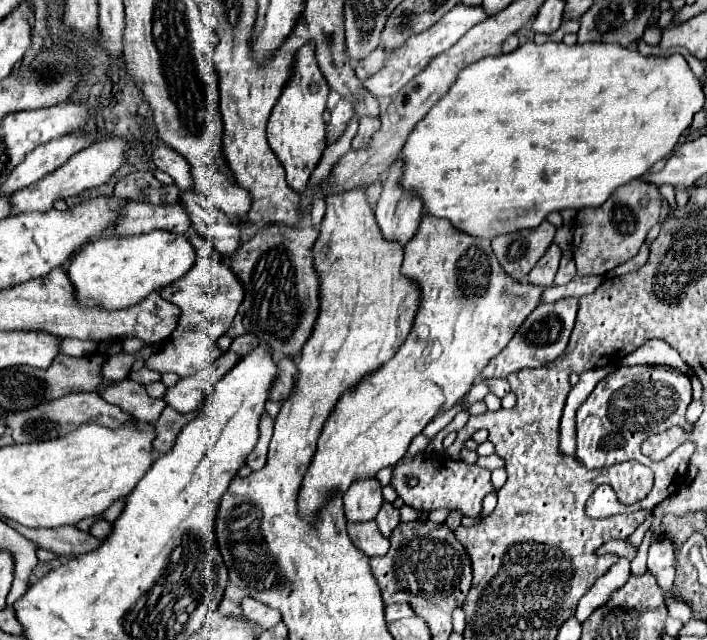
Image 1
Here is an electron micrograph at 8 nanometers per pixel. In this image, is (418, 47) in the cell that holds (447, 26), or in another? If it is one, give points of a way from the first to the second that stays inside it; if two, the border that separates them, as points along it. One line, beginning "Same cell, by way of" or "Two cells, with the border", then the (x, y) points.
Same cell, by way of (432, 41)

